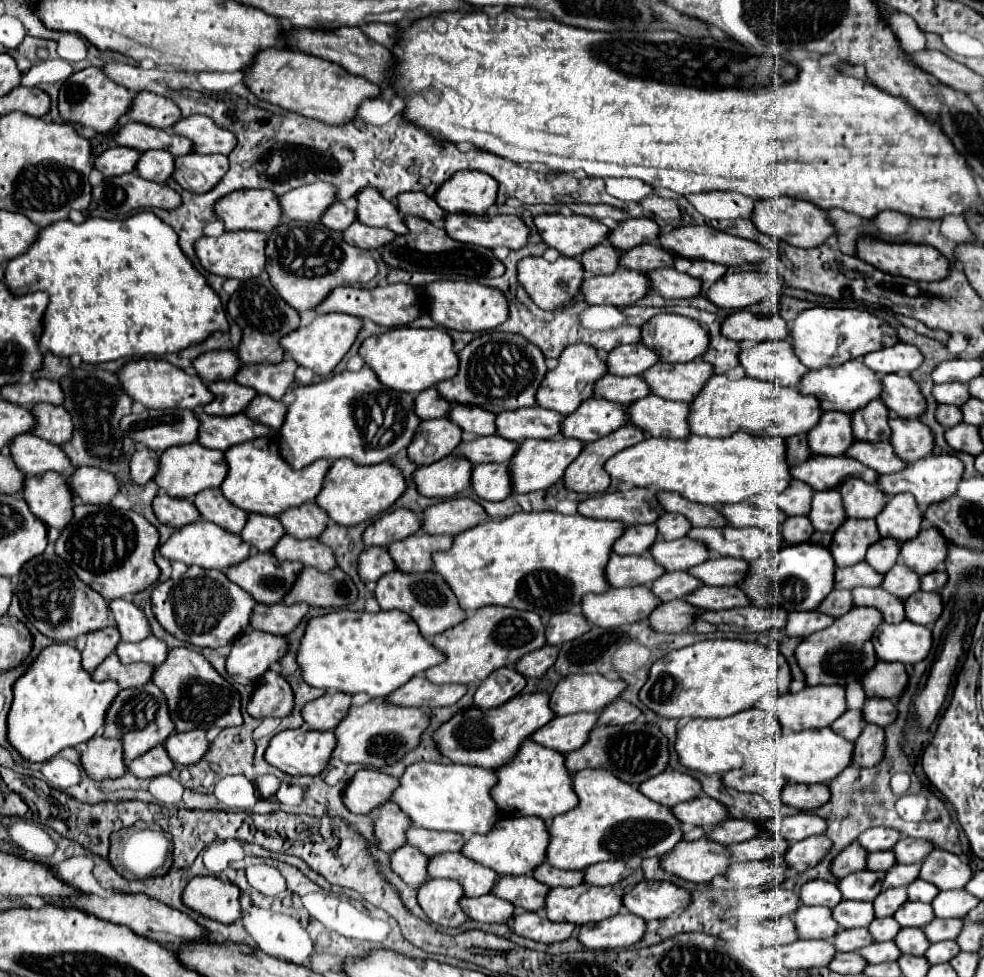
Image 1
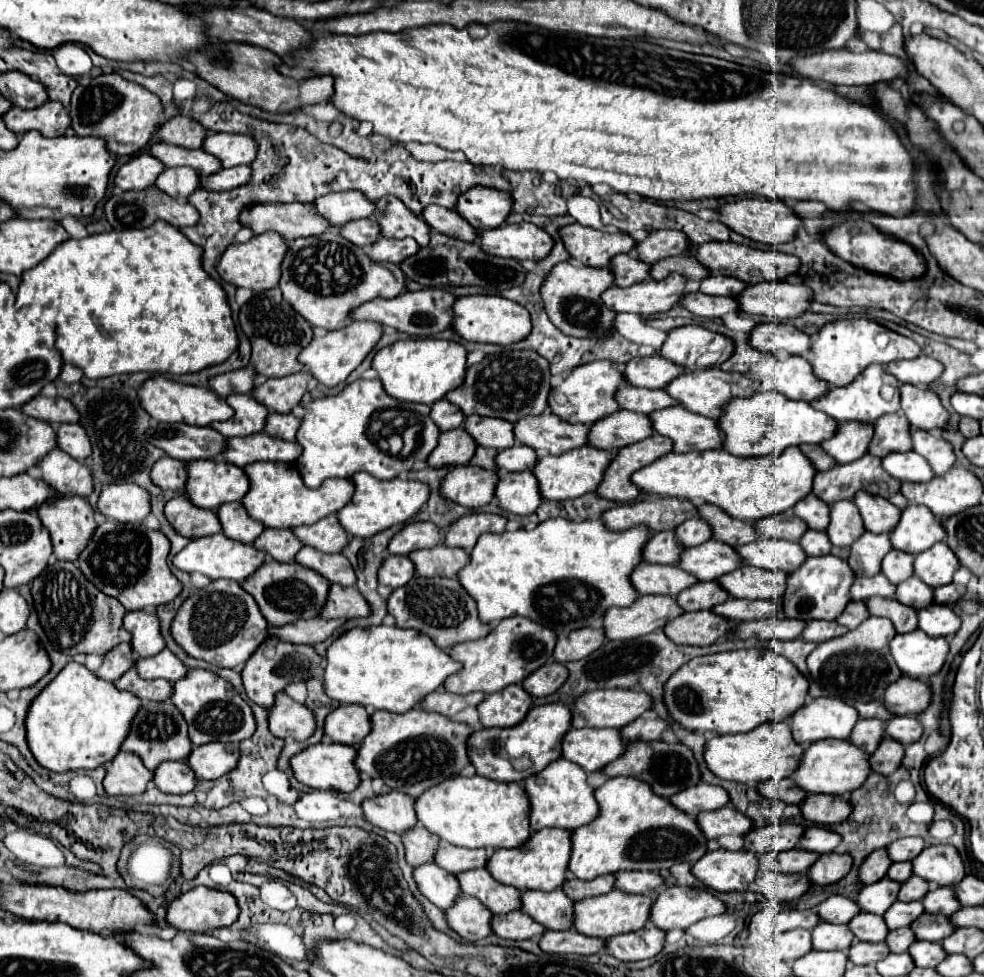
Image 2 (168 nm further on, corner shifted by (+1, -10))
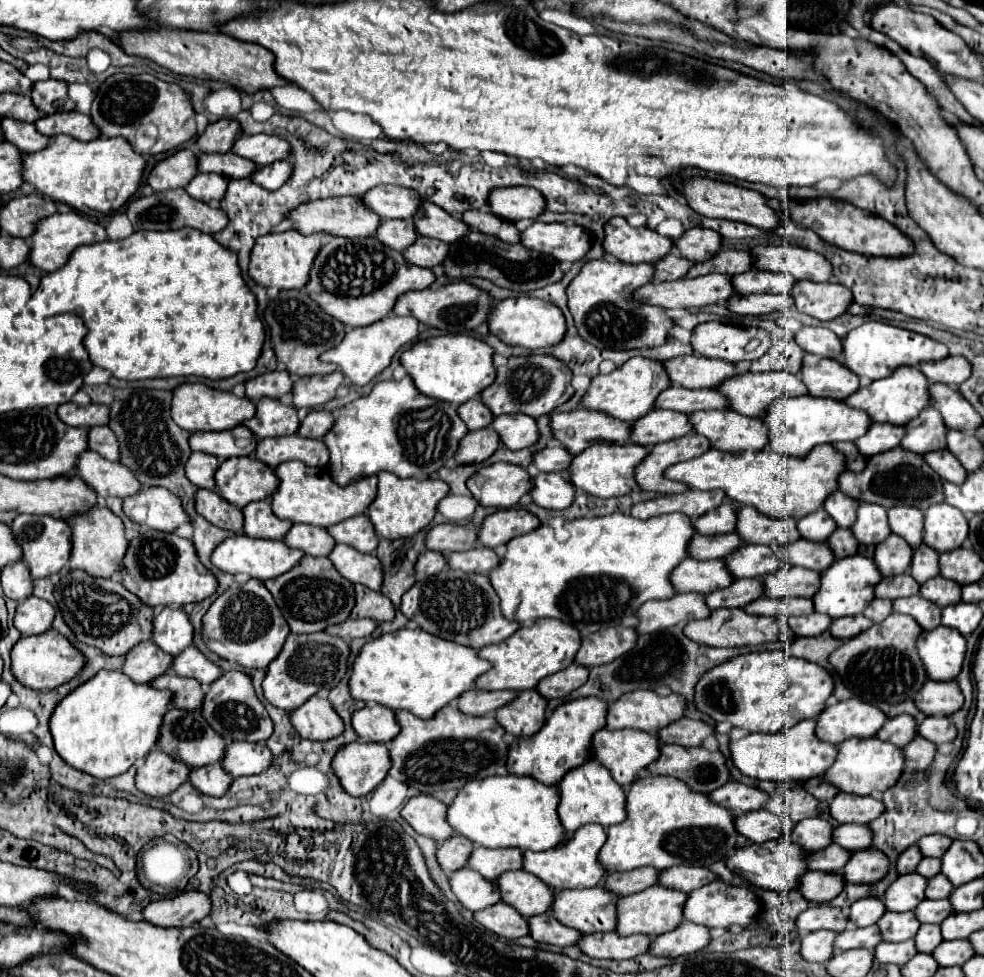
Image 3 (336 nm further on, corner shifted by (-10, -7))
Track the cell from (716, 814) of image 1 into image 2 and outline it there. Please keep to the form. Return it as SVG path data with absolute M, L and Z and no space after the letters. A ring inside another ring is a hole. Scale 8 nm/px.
M730 805L716 811L698 813L696 823L708 839L716 839L720 835L744 835L752 829L752 823L748 821L748 817Z

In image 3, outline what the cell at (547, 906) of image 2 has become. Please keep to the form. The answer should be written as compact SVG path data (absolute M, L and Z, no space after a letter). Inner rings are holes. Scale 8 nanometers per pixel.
M595 886L587 890L561 890L555 894L553 914L561 924L569 928L577 928L581 934L613 932L617 928L617 896L603 886Z

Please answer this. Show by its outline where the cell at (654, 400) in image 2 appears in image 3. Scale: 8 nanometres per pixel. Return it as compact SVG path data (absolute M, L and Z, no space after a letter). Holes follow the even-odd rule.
M673 384L659 394L657 408L667 408L667 410L693 414L697 410L729 408L729 404L725 404L725 396L721 396L713 388L709 388L709 390L689 390L689 388Z

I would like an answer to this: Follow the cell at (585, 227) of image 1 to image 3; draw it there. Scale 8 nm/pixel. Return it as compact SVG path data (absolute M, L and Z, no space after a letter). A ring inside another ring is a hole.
M613 218L605 224L607 254L627 264L657 262L671 252L673 240L657 234L651 228L633 228L625 218Z

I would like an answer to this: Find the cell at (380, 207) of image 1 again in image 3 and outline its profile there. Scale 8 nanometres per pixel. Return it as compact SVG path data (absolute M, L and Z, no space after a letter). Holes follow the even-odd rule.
M423 202L423 208L415 214L413 222L421 236L437 238L447 244L453 244L461 240L461 236L469 234L469 226L463 220L455 220L449 212L433 202Z

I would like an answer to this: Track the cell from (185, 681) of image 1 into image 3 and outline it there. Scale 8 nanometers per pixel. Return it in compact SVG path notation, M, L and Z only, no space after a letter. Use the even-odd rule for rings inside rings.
M225 672L219 680L215 680L205 696L205 704L201 714L209 722L209 726L221 734L225 740L245 740L245 742L265 742L273 734L273 722L257 698L253 690L253 682L245 672Z

